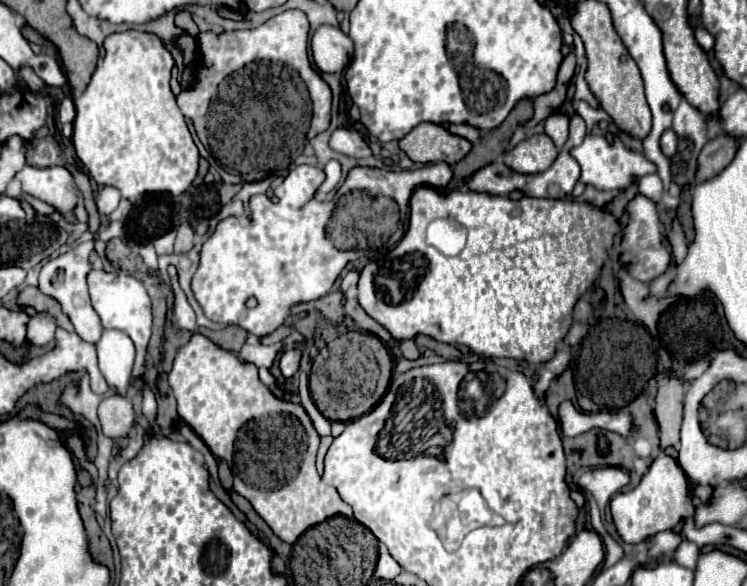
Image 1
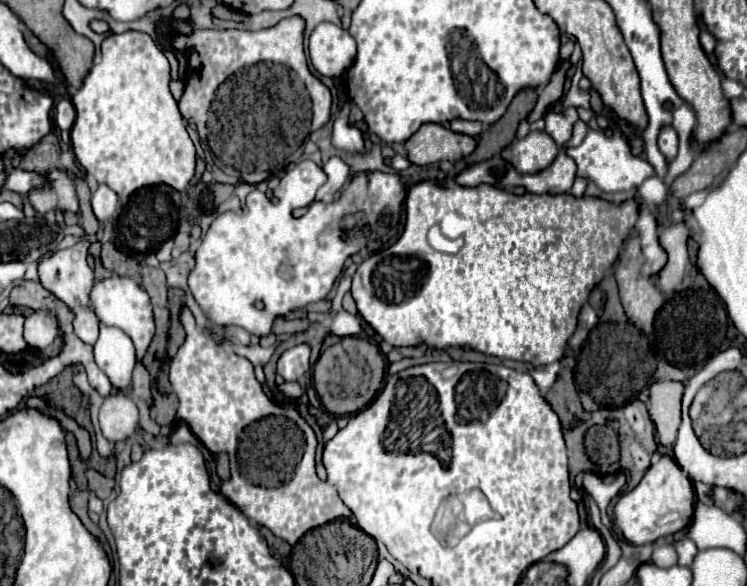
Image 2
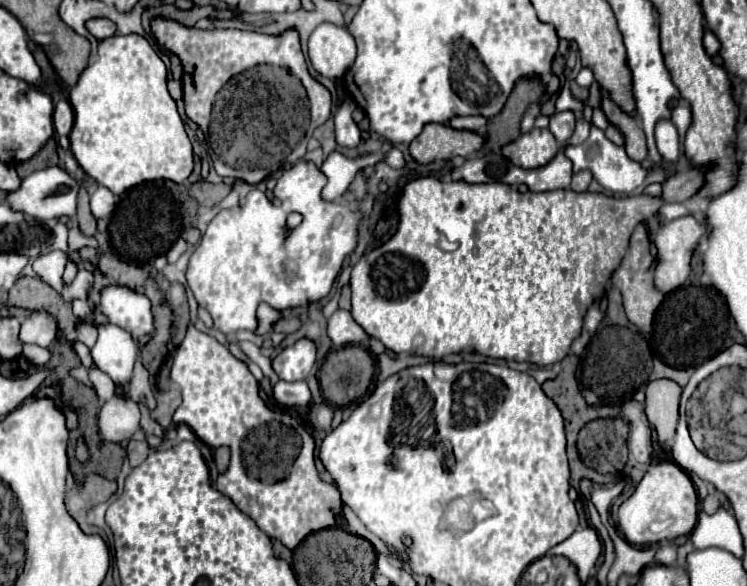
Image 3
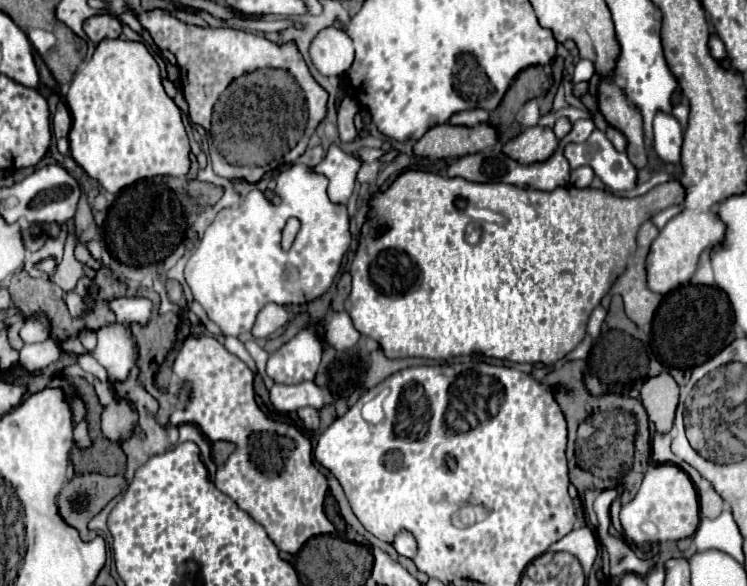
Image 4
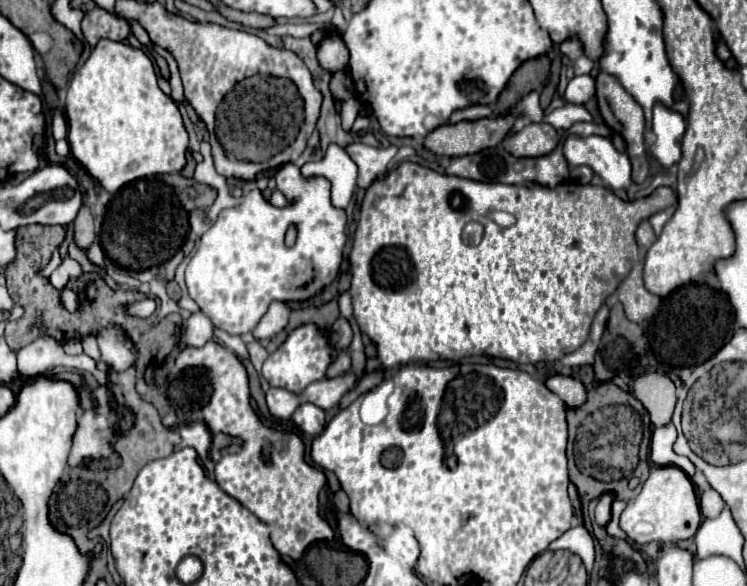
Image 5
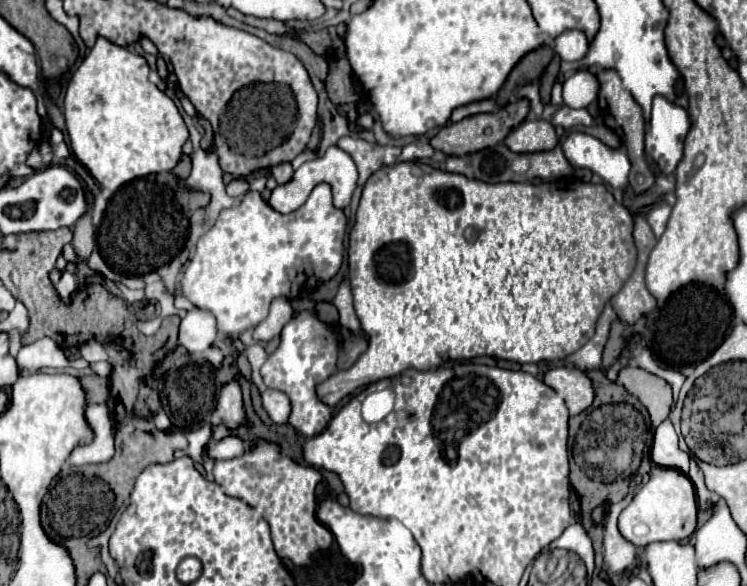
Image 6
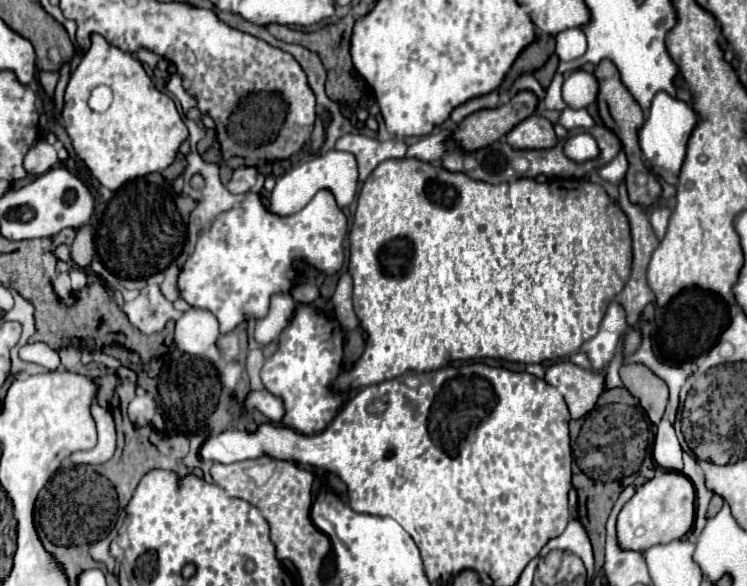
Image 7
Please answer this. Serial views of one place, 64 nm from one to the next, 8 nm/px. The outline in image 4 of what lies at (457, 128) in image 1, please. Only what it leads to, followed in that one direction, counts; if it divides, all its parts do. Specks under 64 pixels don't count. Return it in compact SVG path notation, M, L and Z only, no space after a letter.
M474 108L474 110L466 110L466 112L456 112L450 118L450 124L460 124L460 126L476 126L482 122L488 122L490 112L482 110L482 108Z

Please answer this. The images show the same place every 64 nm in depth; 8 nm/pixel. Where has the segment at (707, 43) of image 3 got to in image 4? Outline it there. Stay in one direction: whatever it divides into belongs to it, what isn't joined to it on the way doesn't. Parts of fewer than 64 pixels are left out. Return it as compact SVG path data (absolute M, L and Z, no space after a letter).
M716 34L710 36L710 52L712 52L712 56L714 56L716 60L726 60L726 58L728 58L728 56L726 56L724 42L722 42Z

